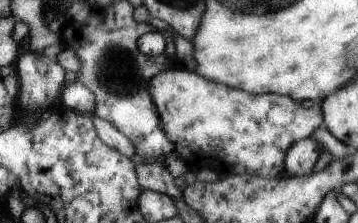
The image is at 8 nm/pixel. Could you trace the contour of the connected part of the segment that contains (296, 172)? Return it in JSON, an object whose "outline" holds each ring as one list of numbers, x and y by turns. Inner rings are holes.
{"outline":[[313,136,309,137,309,139,299,141,299,143,289,151,286,174,297,177,313,175,322,155,323,149,321,149,321,145,313,139]]}

